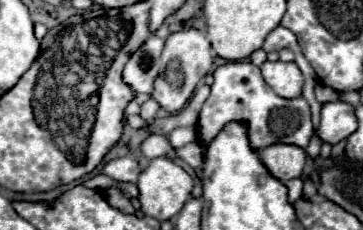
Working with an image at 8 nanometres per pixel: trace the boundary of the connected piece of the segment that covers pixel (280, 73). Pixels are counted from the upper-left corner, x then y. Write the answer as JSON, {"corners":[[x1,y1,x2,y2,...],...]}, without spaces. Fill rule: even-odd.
{"corners":[[266,61,262,67,264,81,272,87,272,91,280,97,294,99,302,93,304,77,296,63,284,63,284,61]]}

